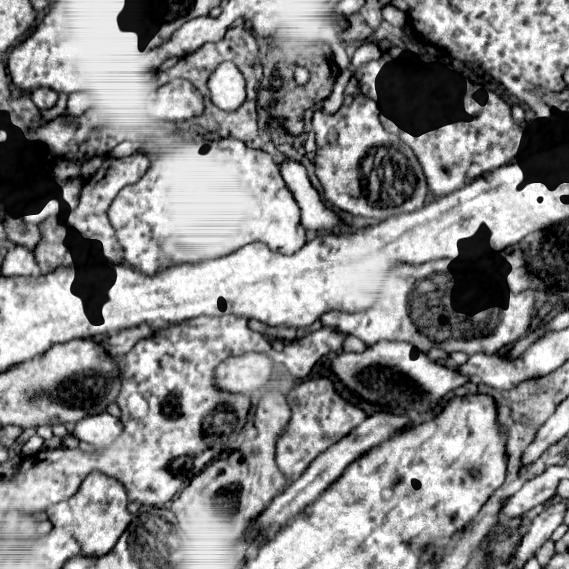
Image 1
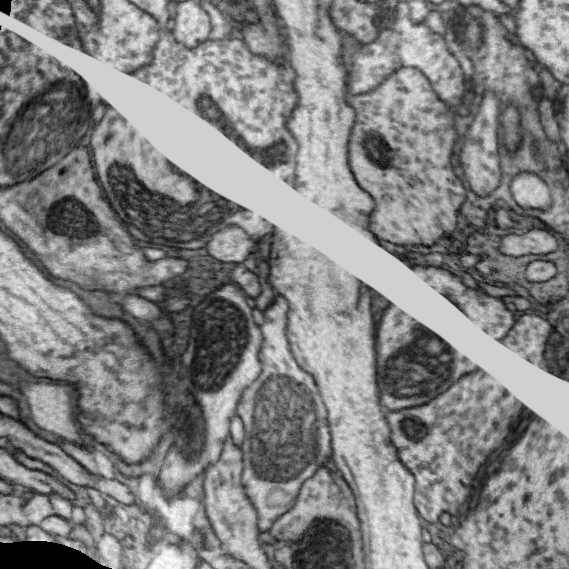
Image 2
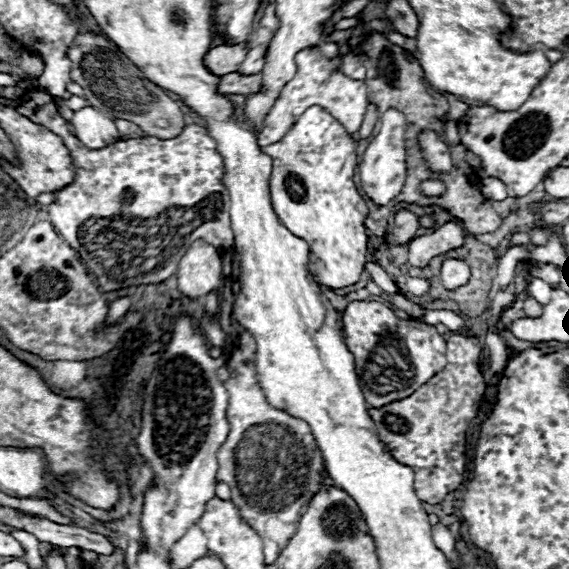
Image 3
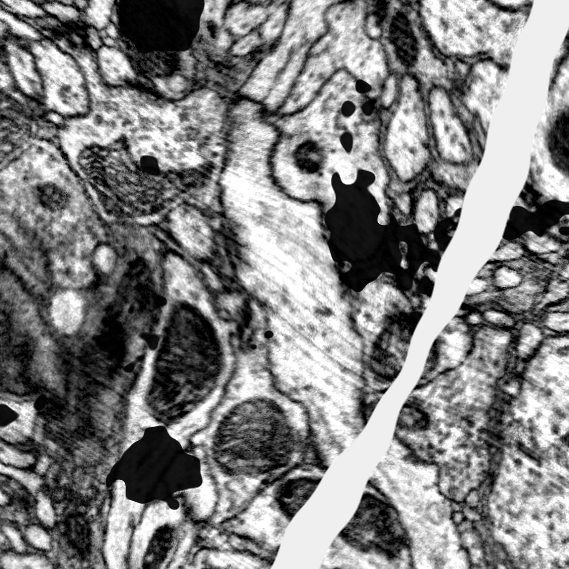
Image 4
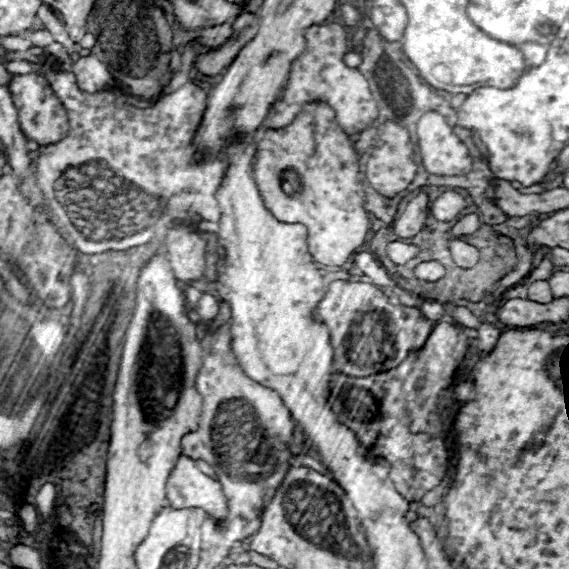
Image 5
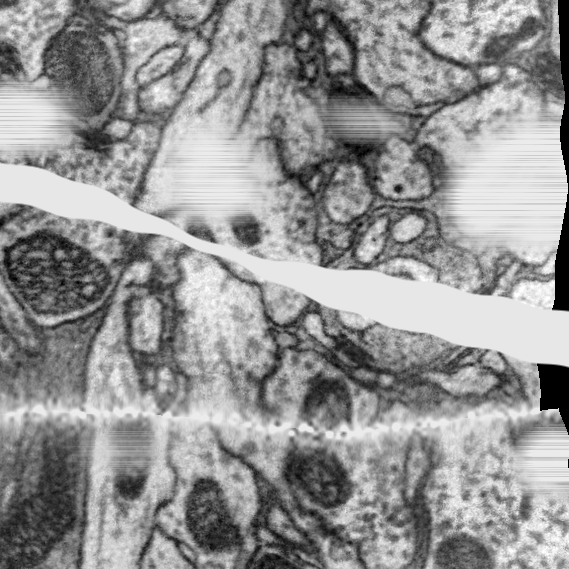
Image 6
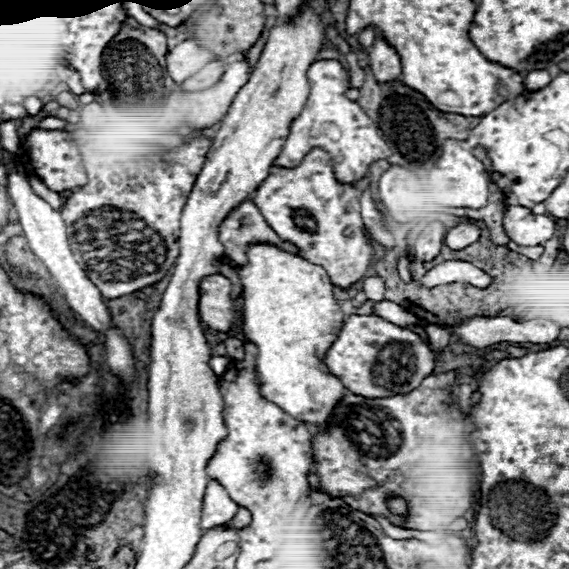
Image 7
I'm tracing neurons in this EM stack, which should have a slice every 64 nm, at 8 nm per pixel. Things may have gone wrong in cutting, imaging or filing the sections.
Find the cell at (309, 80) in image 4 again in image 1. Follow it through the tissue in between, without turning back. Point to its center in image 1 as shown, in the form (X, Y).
(91, 217)

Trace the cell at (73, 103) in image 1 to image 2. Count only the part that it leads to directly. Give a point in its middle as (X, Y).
(488, 0)

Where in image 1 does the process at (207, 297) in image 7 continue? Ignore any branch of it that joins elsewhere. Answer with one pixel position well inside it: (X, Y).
(243, 373)

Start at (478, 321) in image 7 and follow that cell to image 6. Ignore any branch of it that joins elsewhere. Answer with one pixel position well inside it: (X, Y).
(473, 379)

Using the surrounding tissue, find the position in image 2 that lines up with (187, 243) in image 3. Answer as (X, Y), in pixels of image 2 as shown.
(219, 230)

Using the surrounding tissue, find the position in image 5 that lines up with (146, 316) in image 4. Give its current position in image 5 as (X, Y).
(124, 325)

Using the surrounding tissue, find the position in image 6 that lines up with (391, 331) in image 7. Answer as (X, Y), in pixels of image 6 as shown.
(322, 371)

